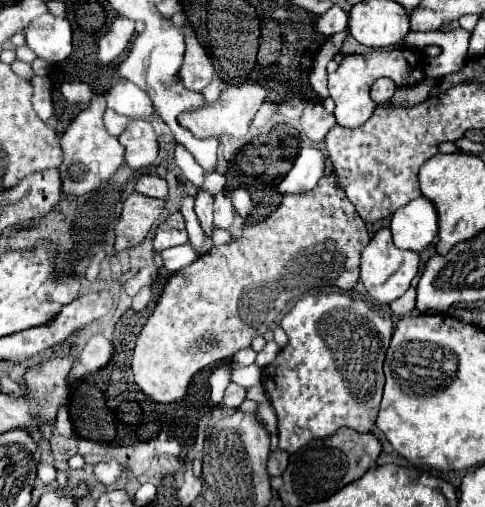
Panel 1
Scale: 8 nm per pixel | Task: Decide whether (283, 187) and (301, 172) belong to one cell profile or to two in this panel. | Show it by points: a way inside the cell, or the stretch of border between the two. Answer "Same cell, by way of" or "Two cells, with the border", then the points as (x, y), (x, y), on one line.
Same cell, by way of (292, 181)

